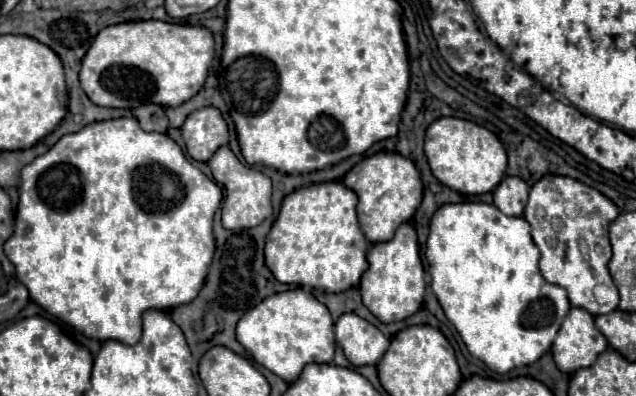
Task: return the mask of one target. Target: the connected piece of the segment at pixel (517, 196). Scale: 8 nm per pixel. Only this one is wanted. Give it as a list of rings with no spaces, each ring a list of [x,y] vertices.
[[[504,177],[494,189],[494,205],[504,215],[520,217],[528,201],[528,185],[520,177]]]

